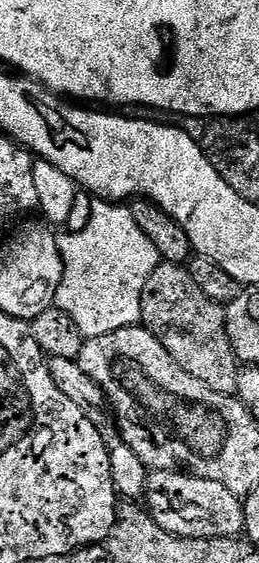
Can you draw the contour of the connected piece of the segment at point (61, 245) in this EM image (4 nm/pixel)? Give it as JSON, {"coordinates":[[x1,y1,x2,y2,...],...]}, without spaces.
{"coordinates":[[95,199,88,226,73,234,59,235,58,249,62,255,62,281,58,287,56,307,74,319,83,337,89,338,121,328,132,328,141,321,144,282,148,282,152,270,158,268,160,257,156,246,136,224,133,211,129,207,118,202]]}

